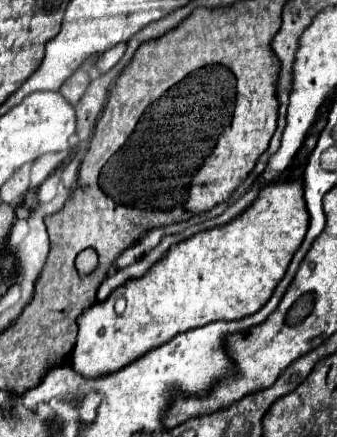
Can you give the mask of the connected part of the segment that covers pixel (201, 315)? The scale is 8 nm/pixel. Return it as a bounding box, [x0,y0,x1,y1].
[70,169,308,379]

